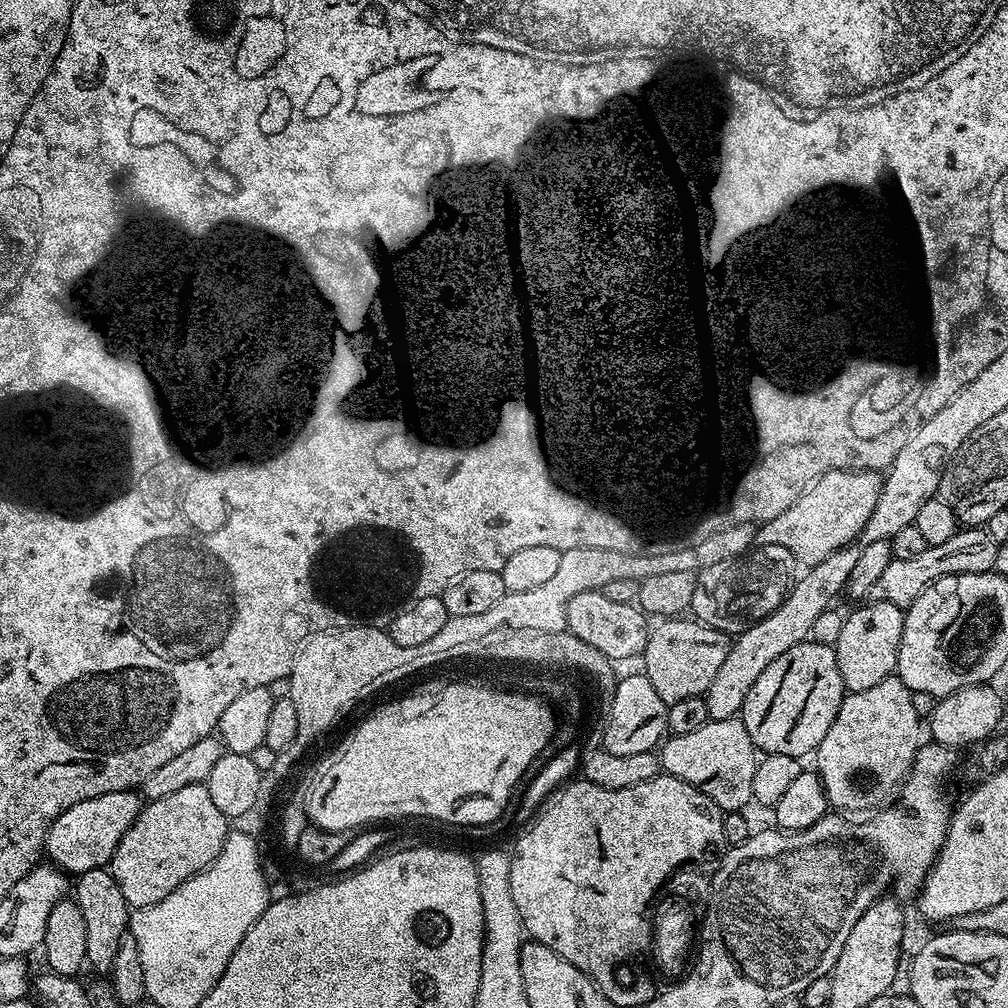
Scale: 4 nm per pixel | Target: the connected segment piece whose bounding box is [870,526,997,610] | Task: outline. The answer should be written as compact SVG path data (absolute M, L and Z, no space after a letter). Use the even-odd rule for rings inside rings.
M964 526L957 530L952 537L948 537L947 541L941 545L929 545L926 550L922 550L922 554L918 554L914 558L898 558L892 560L890 566L886 566L886 570L882 573L882 578L878 578L878 582L874 582L870 596L873 601L881 600L882 602L890 602L899 608L908 609L909 606L920 597L930 585L938 578L943 576L957 576L963 572L990 572L995 566L997 544L994 538L990 538L987 527L984 526Z

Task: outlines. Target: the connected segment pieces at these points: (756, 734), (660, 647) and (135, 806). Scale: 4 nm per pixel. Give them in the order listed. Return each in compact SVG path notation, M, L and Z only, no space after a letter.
M807 639L798 646L790 646L786 654L778 654L766 670L762 670L758 682L750 686L746 694L742 719L750 738L754 741L761 753L790 754L797 758L815 753L823 738L830 730L835 715L846 695L846 689L842 682L842 674L838 674L838 662L836 661L836 649L831 644L815 644L812 639Z
M664 618L651 625L642 653L642 674L650 678L650 686L654 686L662 702L668 705L682 702L682 698L703 696L707 692L731 649L729 633L719 632L695 618Z
M132 790L86 798L86 802L78 802L70 806L70 810L58 814L56 821L48 827L43 851L47 859L65 874L79 874L111 865L114 850L118 842L122 842L122 834L130 830L141 807L141 797Z

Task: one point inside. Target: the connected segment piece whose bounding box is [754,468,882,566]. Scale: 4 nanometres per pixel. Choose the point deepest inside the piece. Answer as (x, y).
(829, 515)

